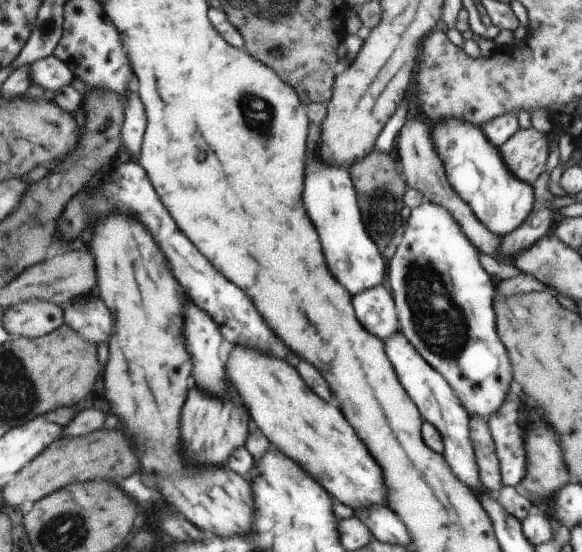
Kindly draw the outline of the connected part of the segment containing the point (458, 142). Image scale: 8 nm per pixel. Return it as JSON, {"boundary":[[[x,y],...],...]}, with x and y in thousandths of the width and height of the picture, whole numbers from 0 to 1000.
{"boundary":[[[751,217],[741,236],[744,264],[765,299],[770,330],[790,359],[811,380],[811,388],[847,424],[866,429],[885,418],[914,386],[918,357],[914,337],[883,322],[866,301],[854,266],[833,252],[830,237],[820,228],[806,226],[796,217]]]}

